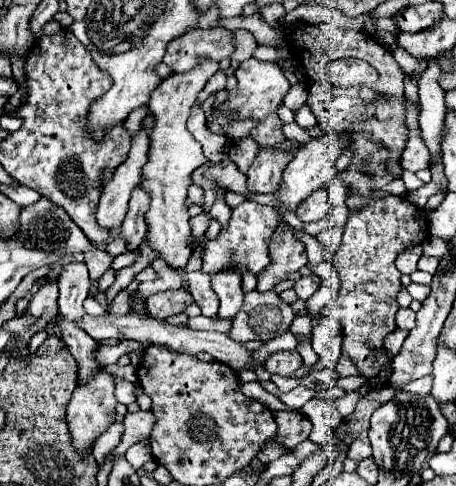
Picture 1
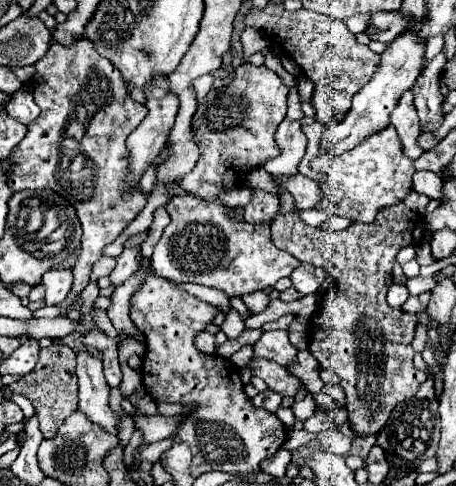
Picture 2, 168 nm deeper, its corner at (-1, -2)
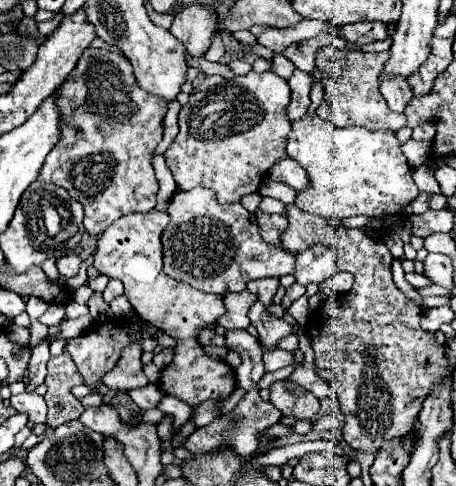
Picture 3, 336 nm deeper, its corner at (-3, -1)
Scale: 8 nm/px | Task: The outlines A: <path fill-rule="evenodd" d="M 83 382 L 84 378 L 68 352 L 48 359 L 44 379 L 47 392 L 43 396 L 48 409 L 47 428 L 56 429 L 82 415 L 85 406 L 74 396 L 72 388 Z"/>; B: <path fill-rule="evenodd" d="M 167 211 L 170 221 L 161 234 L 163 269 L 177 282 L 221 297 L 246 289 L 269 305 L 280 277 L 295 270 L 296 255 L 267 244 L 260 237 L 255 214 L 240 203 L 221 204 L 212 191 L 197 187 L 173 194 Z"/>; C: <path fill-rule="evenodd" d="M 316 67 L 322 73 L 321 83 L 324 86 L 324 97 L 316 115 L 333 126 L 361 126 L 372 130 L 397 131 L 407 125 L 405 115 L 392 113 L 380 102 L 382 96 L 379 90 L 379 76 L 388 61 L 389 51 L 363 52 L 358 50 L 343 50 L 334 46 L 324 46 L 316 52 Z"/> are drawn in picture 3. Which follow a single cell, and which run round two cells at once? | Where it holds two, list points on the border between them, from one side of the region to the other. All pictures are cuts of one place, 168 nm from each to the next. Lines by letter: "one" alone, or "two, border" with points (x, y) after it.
A: one
B: two, border (278, 279), (276, 277), (262, 277), (252, 280), (245, 288)
C: one

